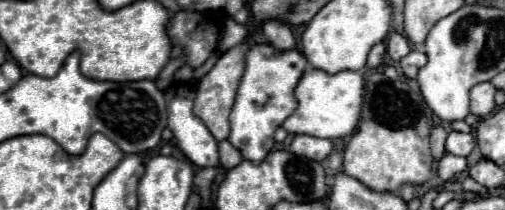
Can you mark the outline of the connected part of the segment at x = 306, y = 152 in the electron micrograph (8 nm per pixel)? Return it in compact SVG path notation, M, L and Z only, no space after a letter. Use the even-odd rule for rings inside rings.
M295 136L289 150L295 156L305 156L311 160L321 162L323 158L327 158L333 150L331 140L323 140L323 138L313 138L313 136Z

